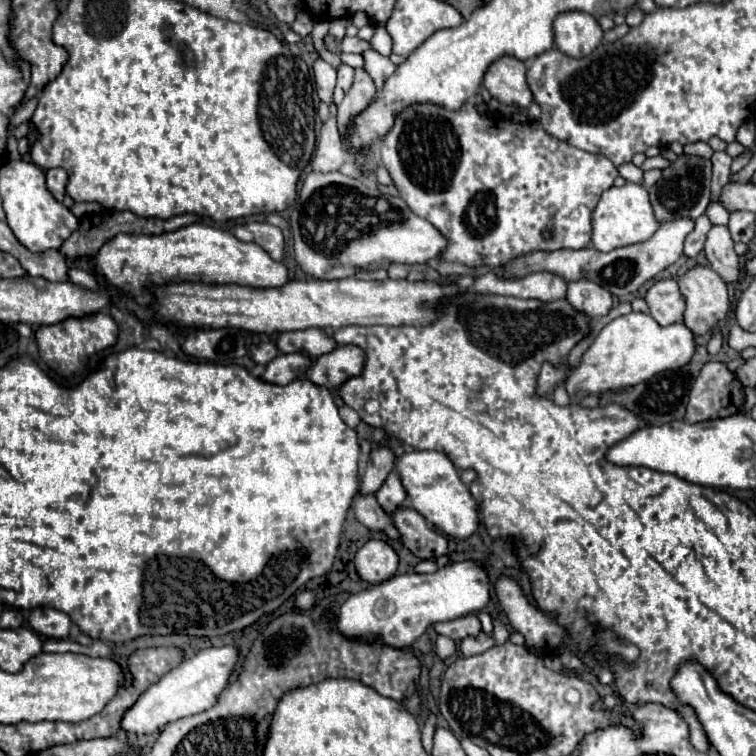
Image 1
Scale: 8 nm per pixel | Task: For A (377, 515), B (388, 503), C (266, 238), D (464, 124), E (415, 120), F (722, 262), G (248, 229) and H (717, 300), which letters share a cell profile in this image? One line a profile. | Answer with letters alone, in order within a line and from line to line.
A
B
C G
D E
F
H

